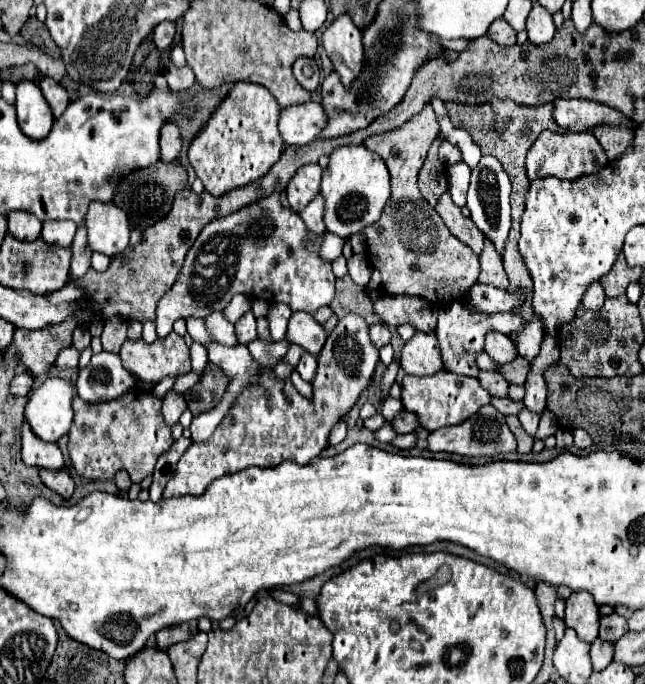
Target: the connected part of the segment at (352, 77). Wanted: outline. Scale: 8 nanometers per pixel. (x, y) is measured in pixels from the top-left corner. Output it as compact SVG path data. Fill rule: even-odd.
M340 14L322 34L322 44L332 60L334 72L340 76L340 82L350 90L364 64L362 32L356 30L354 22L346 14Z

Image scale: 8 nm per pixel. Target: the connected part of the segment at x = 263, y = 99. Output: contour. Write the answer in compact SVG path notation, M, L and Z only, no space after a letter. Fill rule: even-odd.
M250 82L234 84L234 90L228 94L228 98L224 98L220 108L212 114L208 126L192 140L190 150L188 150L190 164L196 170L196 176L202 180L204 190L208 194L222 196L234 188L246 186L262 178L270 170L270 166L278 162L280 154L284 152L284 144L282 144L282 138L276 126L278 114L280 114L280 108L276 106L276 100L268 94L268 90L264 90L262 86L250 84Z

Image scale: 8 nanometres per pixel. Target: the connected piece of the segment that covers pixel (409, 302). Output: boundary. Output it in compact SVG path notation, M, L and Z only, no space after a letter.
M380 296L374 302L374 314L388 326L400 326L404 322L412 324L416 330L432 332L436 328L434 306L428 306L424 298L408 298L408 296Z

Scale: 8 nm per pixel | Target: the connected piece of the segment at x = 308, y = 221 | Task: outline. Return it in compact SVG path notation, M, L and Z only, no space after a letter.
M320 194L300 212L300 218L308 228L308 238L316 238L326 232L322 222L322 212L324 212L324 198L320 198Z

